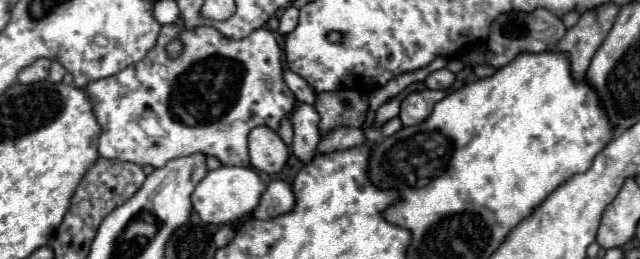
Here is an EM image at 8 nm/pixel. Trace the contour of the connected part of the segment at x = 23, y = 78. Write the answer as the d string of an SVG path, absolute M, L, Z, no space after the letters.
M38 59L34 61L30 67L22 69L20 75L18 75L18 81L20 83L36 83L36 81L42 81L48 77L48 71L50 71L50 59Z

